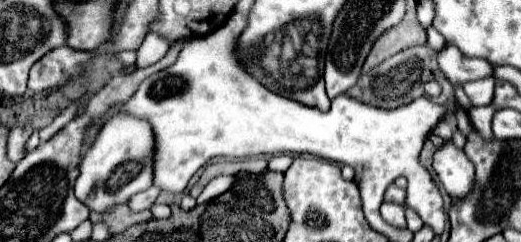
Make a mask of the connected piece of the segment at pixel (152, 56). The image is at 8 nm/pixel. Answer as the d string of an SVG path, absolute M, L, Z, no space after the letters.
M148 33L142 47L138 49L138 65L152 65L156 61L160 61L166 53L168 53L168 39L164 39L164 35L160 33Z

